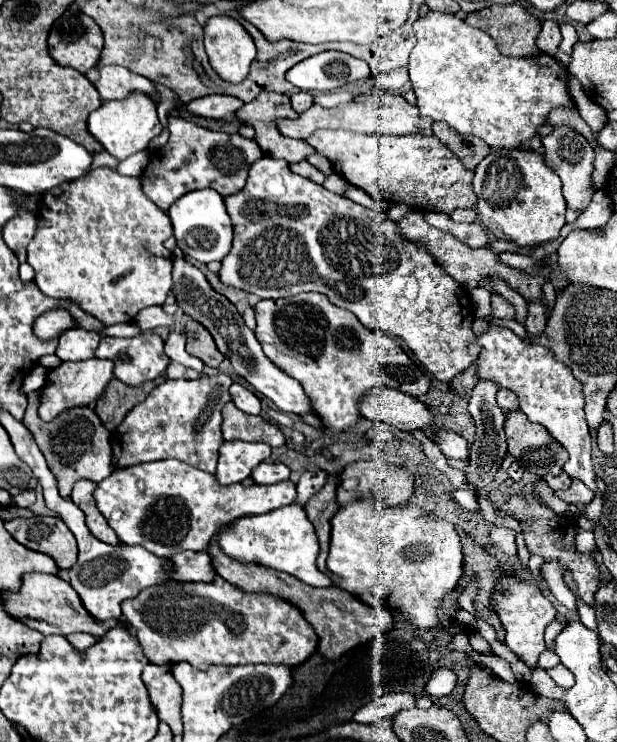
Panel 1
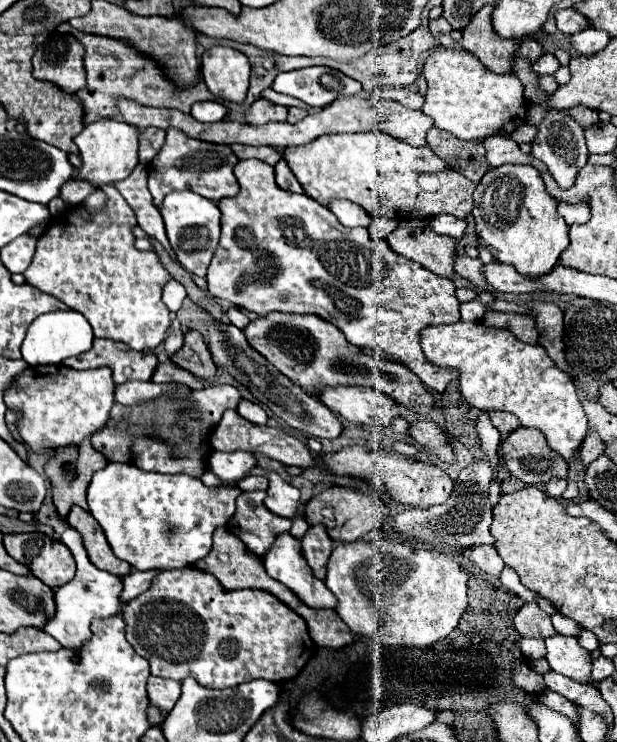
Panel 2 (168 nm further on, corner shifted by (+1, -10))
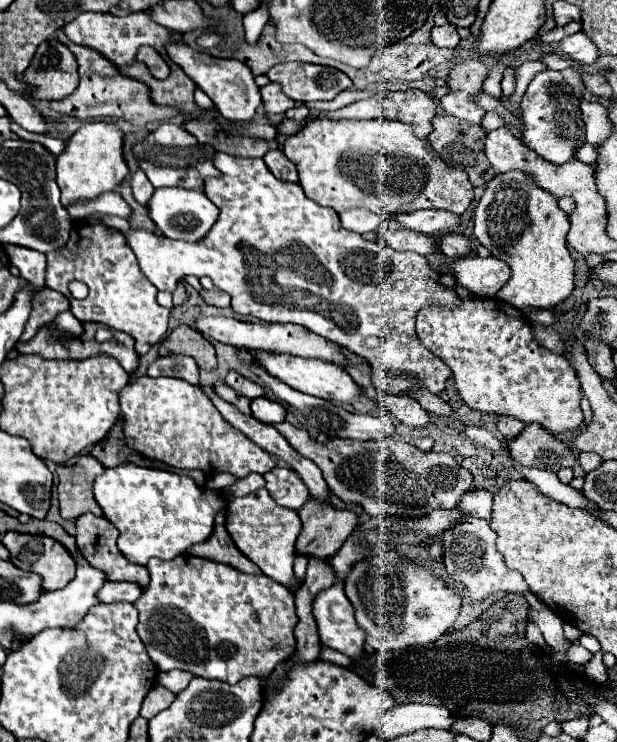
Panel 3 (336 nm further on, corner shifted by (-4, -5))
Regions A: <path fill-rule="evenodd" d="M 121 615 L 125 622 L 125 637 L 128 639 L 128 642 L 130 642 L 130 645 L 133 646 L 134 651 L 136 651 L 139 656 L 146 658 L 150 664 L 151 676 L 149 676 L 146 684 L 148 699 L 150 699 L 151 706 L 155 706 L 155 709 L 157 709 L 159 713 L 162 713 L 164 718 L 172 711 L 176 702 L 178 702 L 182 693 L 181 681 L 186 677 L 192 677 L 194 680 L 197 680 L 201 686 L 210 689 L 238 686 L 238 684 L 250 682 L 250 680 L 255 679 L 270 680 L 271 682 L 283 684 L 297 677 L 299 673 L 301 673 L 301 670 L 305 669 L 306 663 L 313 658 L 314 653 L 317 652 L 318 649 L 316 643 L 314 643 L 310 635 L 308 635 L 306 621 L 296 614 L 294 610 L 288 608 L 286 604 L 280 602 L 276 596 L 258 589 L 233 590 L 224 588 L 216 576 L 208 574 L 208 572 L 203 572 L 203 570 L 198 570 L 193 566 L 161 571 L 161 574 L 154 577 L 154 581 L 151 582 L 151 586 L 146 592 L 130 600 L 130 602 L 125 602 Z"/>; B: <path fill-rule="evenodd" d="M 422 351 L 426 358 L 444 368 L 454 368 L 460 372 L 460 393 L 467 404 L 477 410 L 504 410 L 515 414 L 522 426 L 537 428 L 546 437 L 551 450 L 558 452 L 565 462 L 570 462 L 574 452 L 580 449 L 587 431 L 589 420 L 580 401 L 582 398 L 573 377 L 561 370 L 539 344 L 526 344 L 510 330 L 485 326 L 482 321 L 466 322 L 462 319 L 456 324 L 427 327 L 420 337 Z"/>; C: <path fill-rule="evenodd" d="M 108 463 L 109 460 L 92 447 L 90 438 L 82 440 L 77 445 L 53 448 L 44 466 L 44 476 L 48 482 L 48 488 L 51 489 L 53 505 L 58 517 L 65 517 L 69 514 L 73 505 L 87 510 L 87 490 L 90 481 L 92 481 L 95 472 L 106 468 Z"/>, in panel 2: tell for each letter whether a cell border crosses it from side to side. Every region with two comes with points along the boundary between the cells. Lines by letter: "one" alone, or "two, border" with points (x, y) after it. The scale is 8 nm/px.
A: two, border (151, 675), (166, 678), (180, 681)
B: one
C: one

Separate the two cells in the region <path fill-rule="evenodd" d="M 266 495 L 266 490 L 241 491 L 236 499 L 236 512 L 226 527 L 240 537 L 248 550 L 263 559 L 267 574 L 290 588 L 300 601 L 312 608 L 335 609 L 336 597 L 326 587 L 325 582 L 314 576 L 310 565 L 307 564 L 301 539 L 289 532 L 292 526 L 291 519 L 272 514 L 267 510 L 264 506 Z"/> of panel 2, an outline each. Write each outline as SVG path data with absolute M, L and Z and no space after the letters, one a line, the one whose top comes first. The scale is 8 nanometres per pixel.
M241 491L236 499L236 512L228 522L230 532L240 537L244 546L258 557L264 557L277 534L289 531L292 521L272 514L264 506L267 491Z
M283 531L277 534L274 542L272 542L270 548L268 548L267 554L265 554L262 559L267 574L270 575L271 578L278 580L278 582L282 582L287 588L290 588L304 604L312 608L336 608L336 597L332 594L331 590L326 587L325 582L314 576L310 565L307 564L301 539L298 539L293 533Z

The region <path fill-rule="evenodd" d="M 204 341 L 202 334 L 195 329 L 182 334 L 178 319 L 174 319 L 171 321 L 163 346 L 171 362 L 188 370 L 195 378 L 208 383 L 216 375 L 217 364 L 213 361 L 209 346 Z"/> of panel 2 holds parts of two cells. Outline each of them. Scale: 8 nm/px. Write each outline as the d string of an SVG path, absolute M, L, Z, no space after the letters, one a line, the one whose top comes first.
M178 319L171 321L171 327L168 331L167 337L163 341L163 346L168 355L173 357L174 354L178 353L178 350L182 349L184 344L184 335L182 334L181 326Z
M195 329L183 335L182 349L178 350L178 353L170 358L170 361L178 367L188 370L194 374L195 378L201 379L203 382L212 381L216 375L217 364L212 359L209 346L204 342L204 337Z

